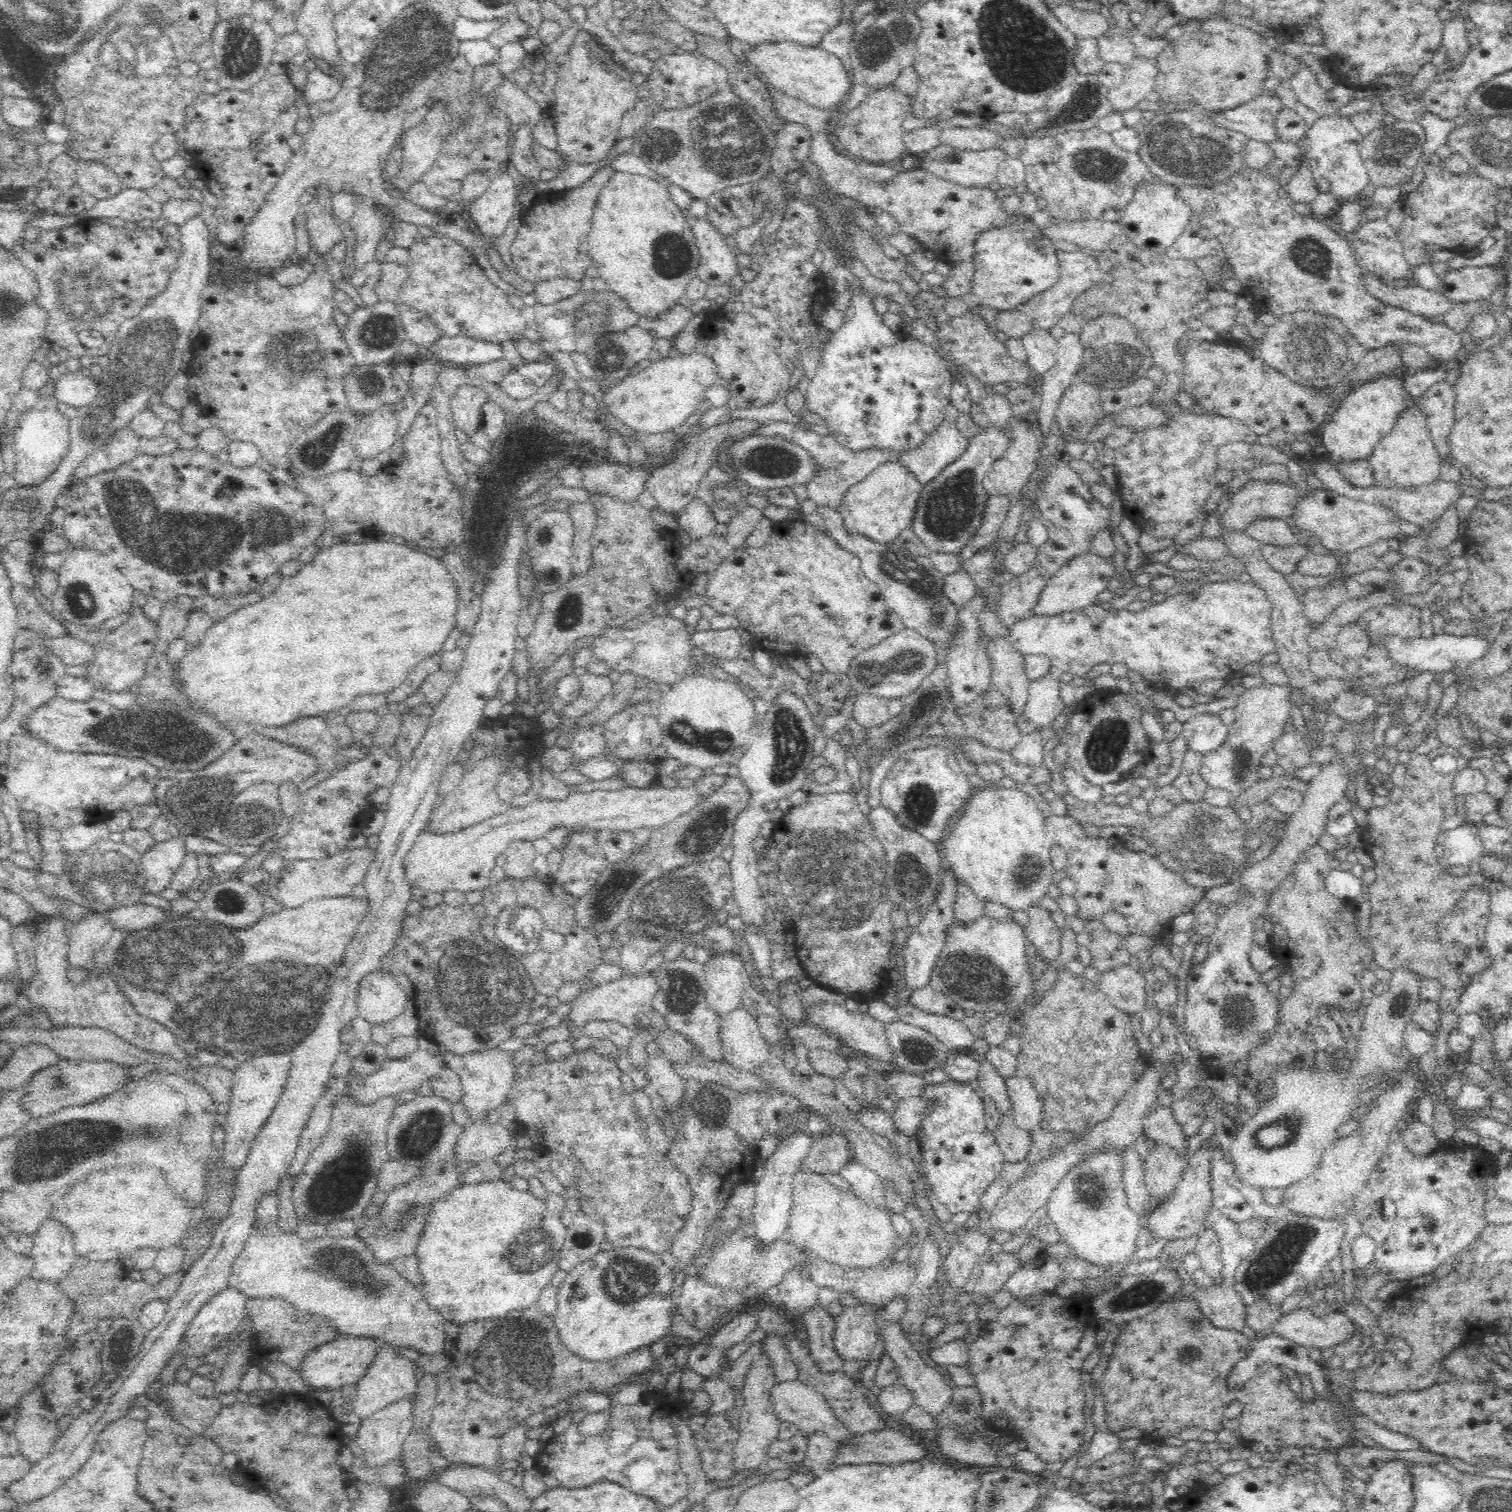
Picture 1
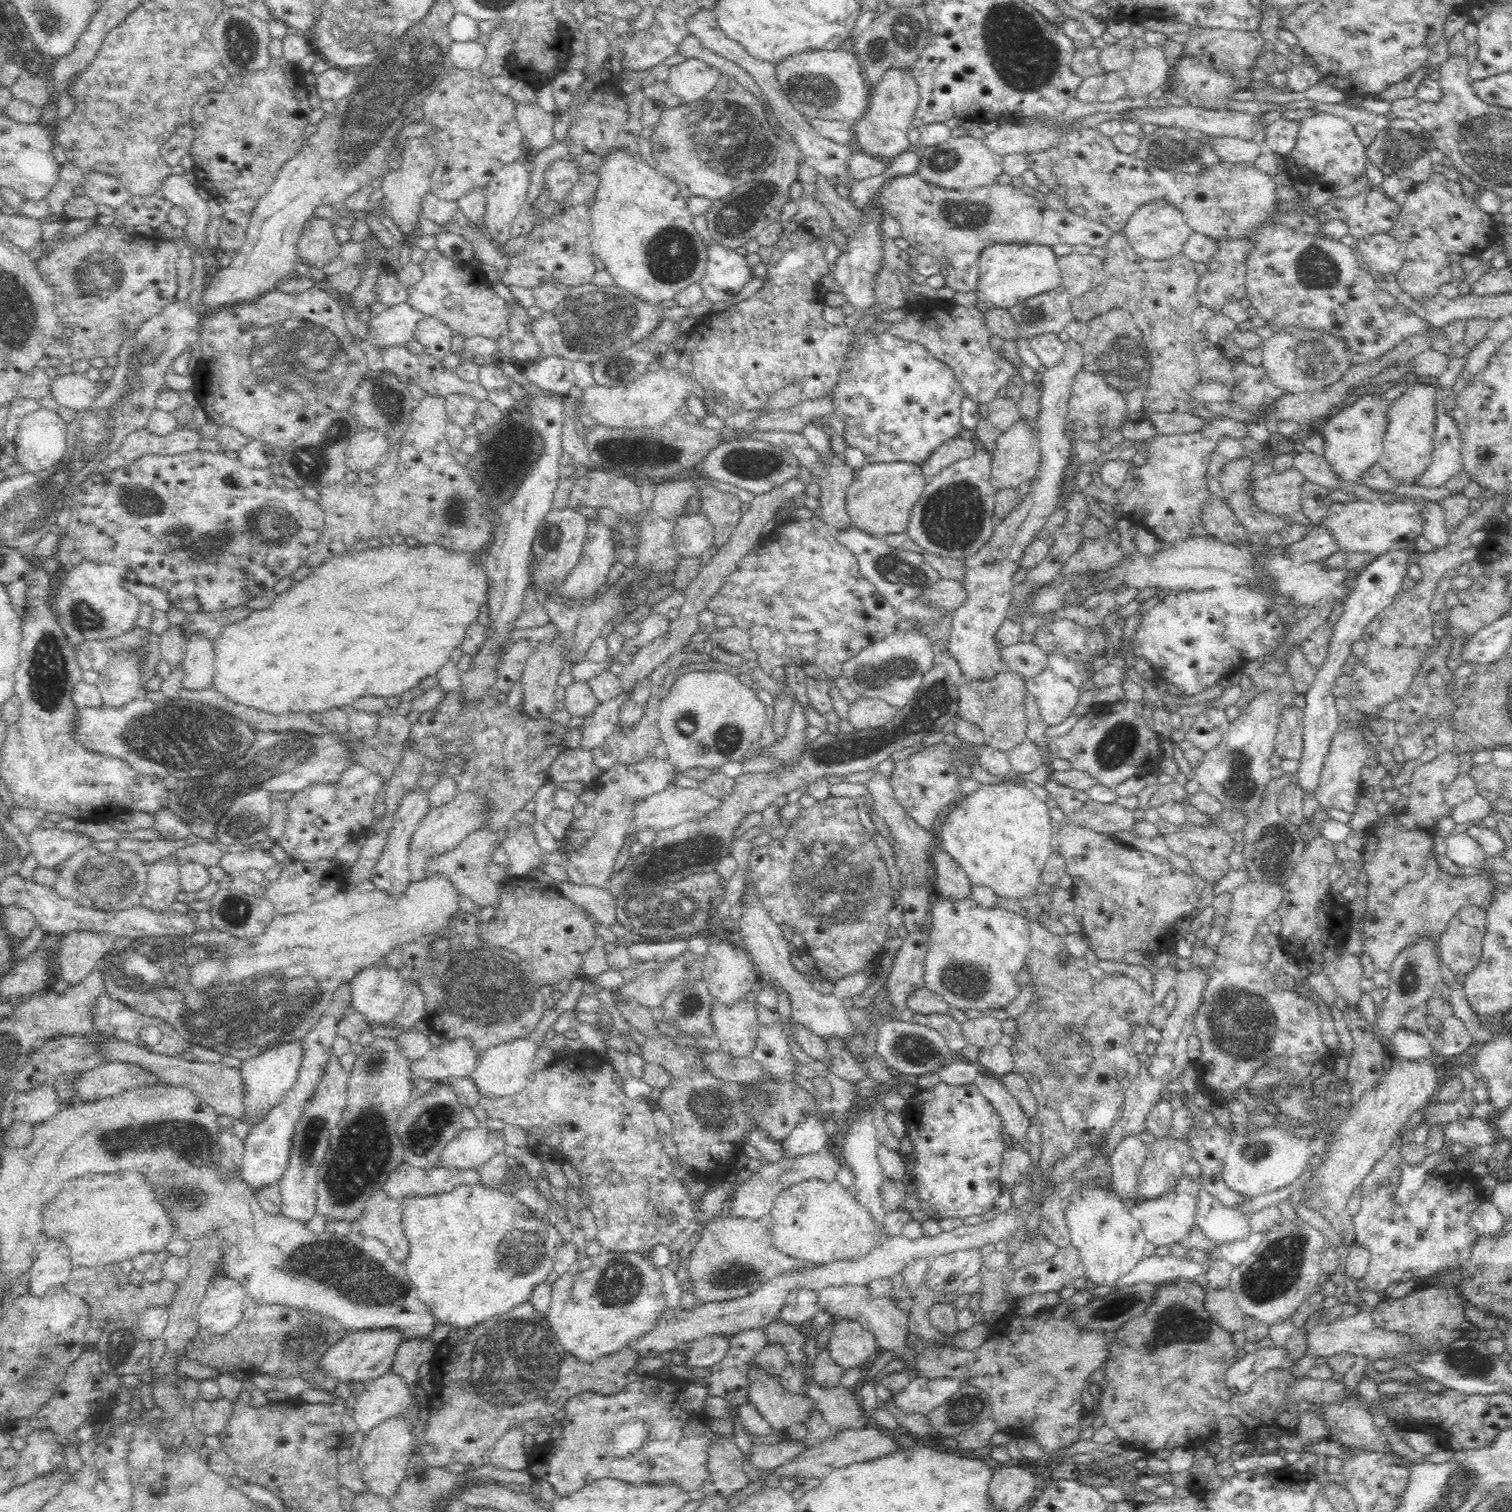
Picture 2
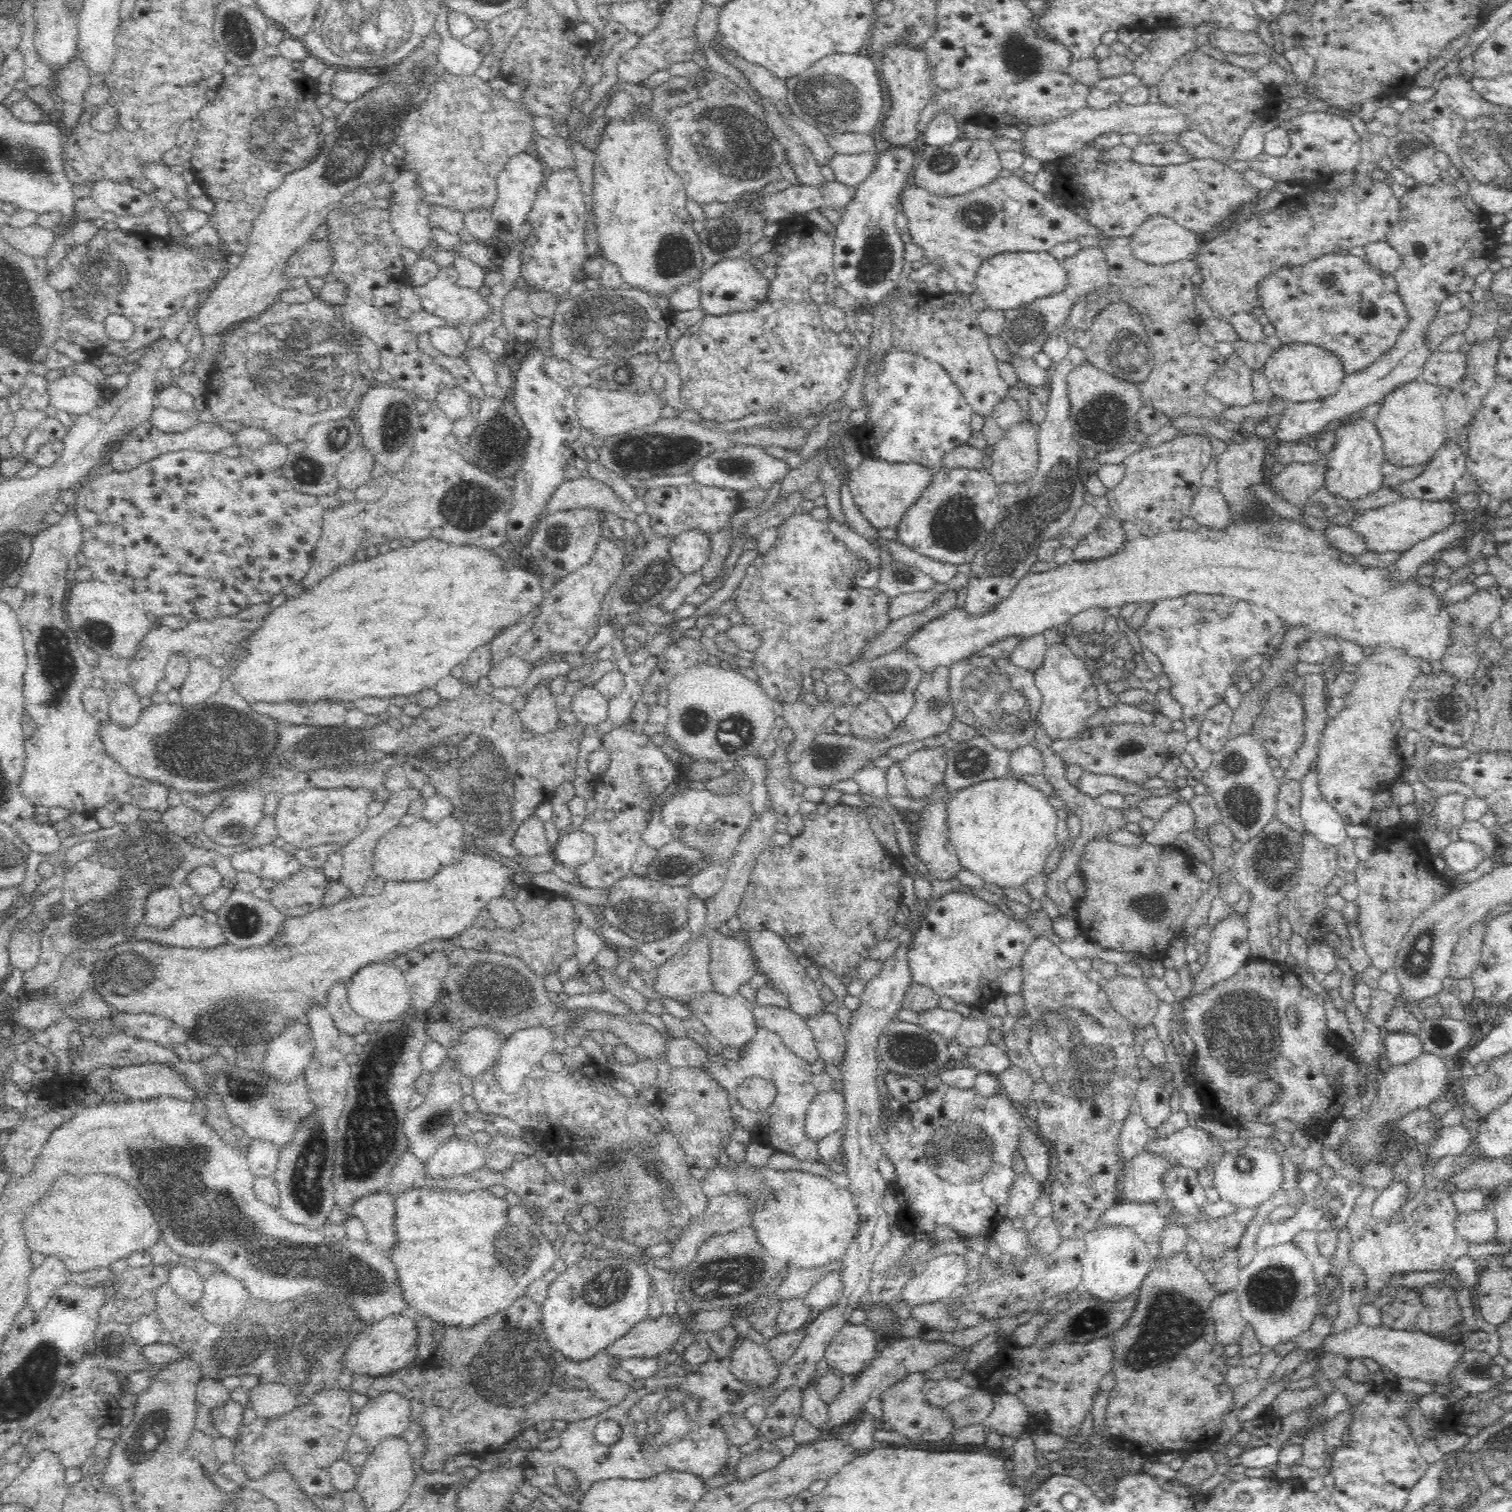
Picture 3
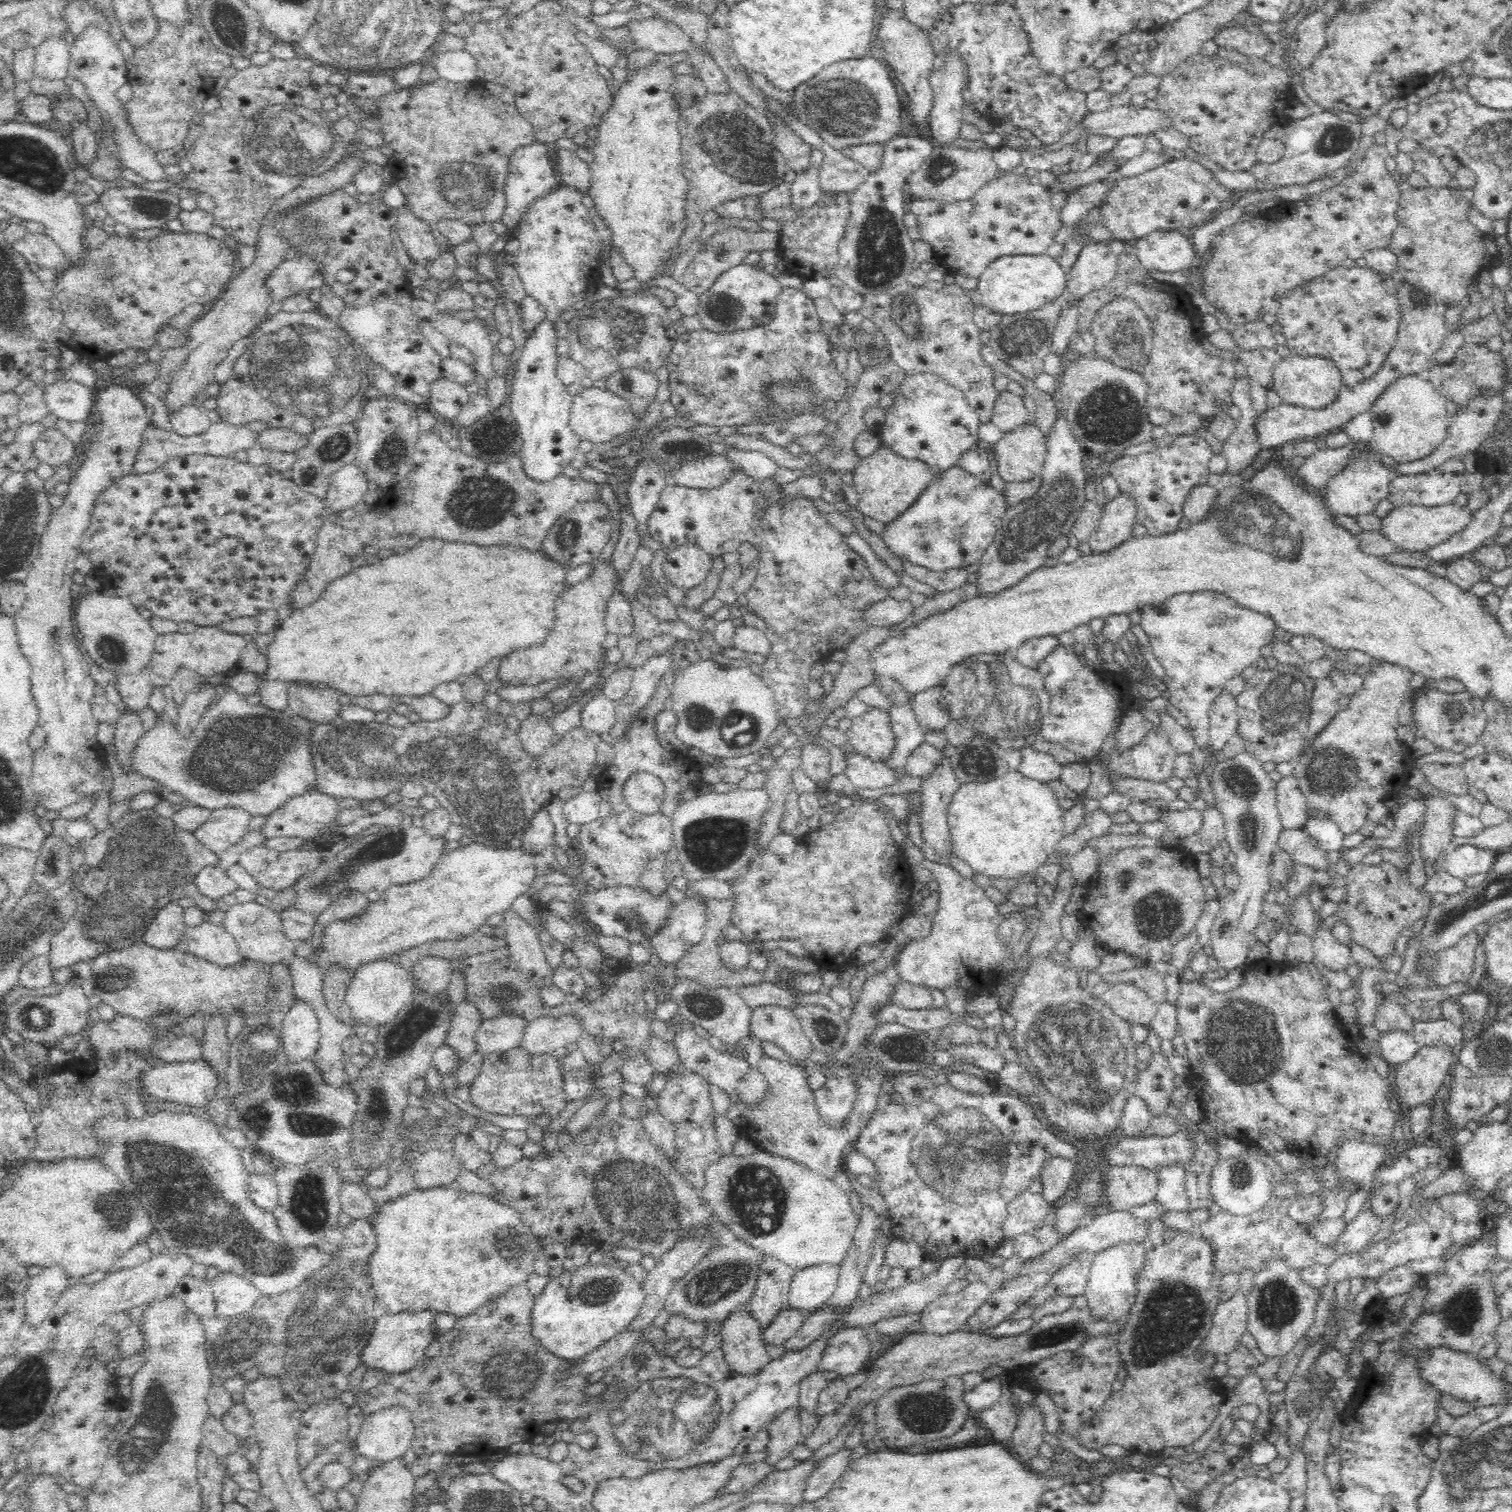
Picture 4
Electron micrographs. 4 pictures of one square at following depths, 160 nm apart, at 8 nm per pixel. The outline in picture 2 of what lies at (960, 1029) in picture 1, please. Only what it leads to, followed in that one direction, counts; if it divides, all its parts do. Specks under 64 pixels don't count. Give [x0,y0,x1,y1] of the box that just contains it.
[900,1007,969,1053]

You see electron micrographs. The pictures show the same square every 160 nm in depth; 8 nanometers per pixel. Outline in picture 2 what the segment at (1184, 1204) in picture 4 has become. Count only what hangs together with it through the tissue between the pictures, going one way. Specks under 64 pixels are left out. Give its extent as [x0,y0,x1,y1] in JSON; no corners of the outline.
[1194,1189,1250,1245]

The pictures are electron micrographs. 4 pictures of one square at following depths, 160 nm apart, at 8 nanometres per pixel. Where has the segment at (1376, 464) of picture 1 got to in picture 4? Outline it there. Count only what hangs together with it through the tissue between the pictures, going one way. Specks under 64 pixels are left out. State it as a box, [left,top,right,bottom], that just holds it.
[1373,375,1449,464]

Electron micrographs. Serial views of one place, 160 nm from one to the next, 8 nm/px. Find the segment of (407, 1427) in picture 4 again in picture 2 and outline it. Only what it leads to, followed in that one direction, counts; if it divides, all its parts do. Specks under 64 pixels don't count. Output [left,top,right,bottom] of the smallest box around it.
[350,1368,412,1434]

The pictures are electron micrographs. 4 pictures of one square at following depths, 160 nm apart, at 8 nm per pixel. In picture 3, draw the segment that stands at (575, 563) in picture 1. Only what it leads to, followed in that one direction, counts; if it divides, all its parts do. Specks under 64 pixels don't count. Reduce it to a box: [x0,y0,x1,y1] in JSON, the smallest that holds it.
[509,535,625,668]

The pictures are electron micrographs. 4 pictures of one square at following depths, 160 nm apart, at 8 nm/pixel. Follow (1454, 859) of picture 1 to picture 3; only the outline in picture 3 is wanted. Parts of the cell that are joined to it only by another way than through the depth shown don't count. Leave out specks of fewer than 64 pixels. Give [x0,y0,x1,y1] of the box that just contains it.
[1442,839,1486,874]

